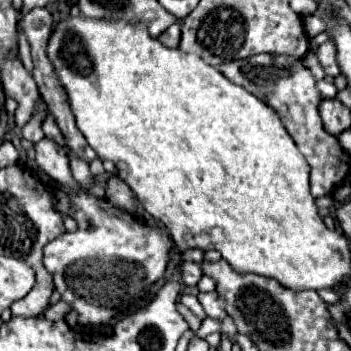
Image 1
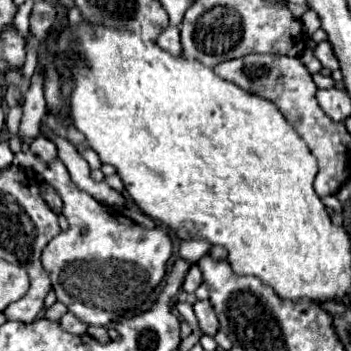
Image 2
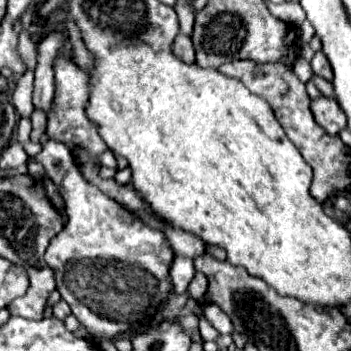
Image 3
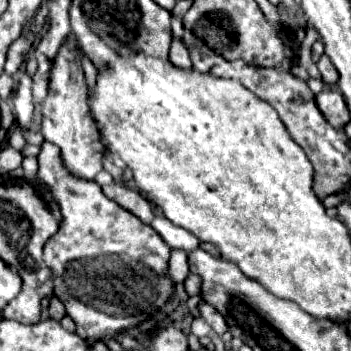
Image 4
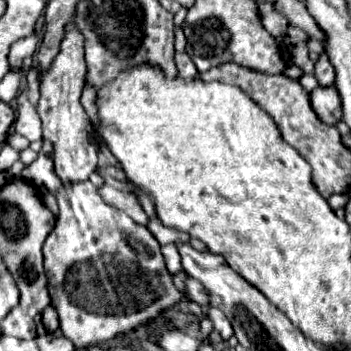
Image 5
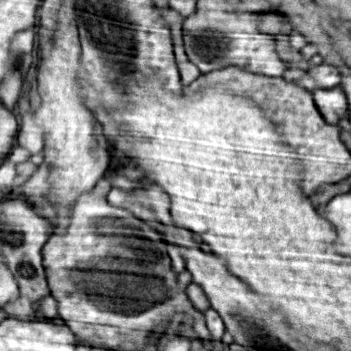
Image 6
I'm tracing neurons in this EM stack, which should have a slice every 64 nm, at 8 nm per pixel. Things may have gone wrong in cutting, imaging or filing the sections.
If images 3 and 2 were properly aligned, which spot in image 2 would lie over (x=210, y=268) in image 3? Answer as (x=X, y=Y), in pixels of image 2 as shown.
(x=207, y=266)

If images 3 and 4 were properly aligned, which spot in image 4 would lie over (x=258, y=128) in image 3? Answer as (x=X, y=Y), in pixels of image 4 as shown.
(x=261, y=130)

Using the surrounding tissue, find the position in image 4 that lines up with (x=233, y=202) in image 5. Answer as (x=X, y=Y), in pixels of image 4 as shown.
(x=244, y=202)

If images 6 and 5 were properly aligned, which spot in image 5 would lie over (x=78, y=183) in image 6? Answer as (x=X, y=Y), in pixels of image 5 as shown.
(x=73, y=175)

